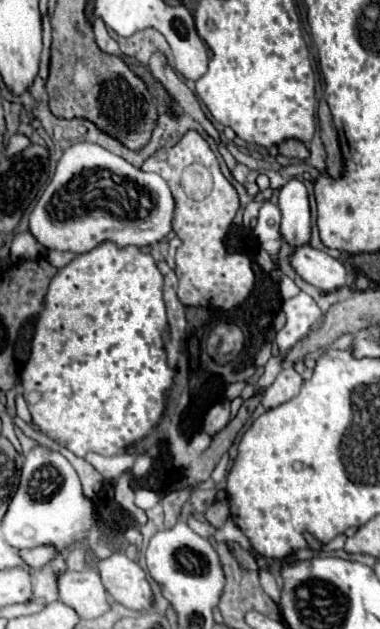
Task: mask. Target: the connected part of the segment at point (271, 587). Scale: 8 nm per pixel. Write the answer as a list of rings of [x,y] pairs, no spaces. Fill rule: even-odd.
[[[261,569],[261,571],[259,571],[259,579],[261,579],[261,587],[265,589],[265,593],[267,593],[273,601],[279,603],[279,587],[277,587],[275,575],[269,573],[269,571],[265,571],[265,569]]]

